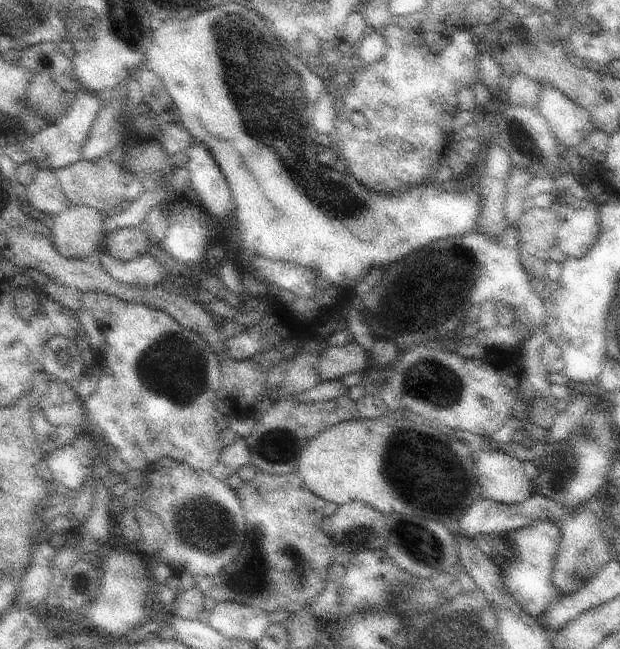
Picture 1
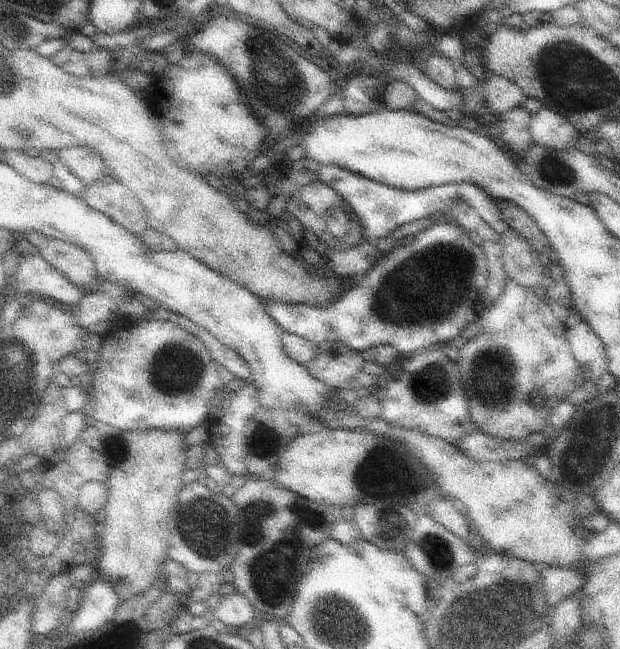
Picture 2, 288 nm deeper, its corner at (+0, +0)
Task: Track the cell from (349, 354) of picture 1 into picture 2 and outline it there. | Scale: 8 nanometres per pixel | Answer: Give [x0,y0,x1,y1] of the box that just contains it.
[307,342,363,390]

